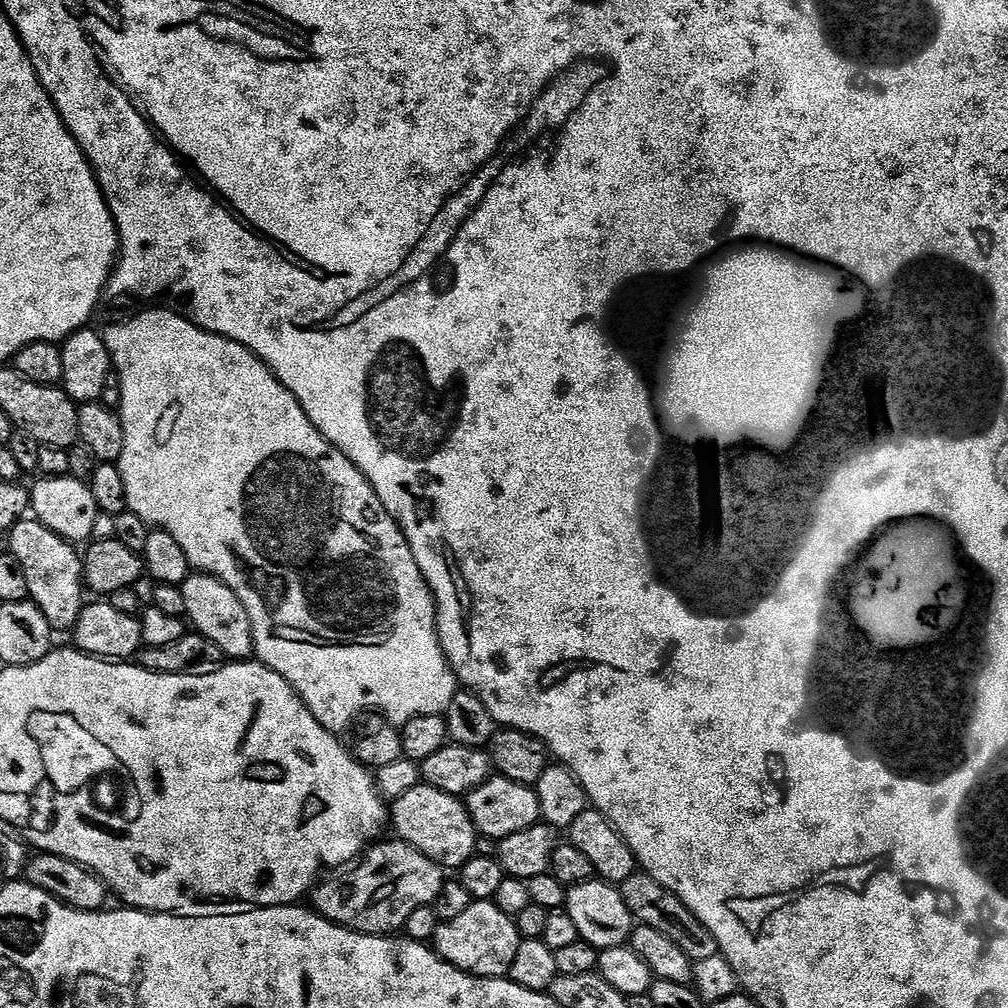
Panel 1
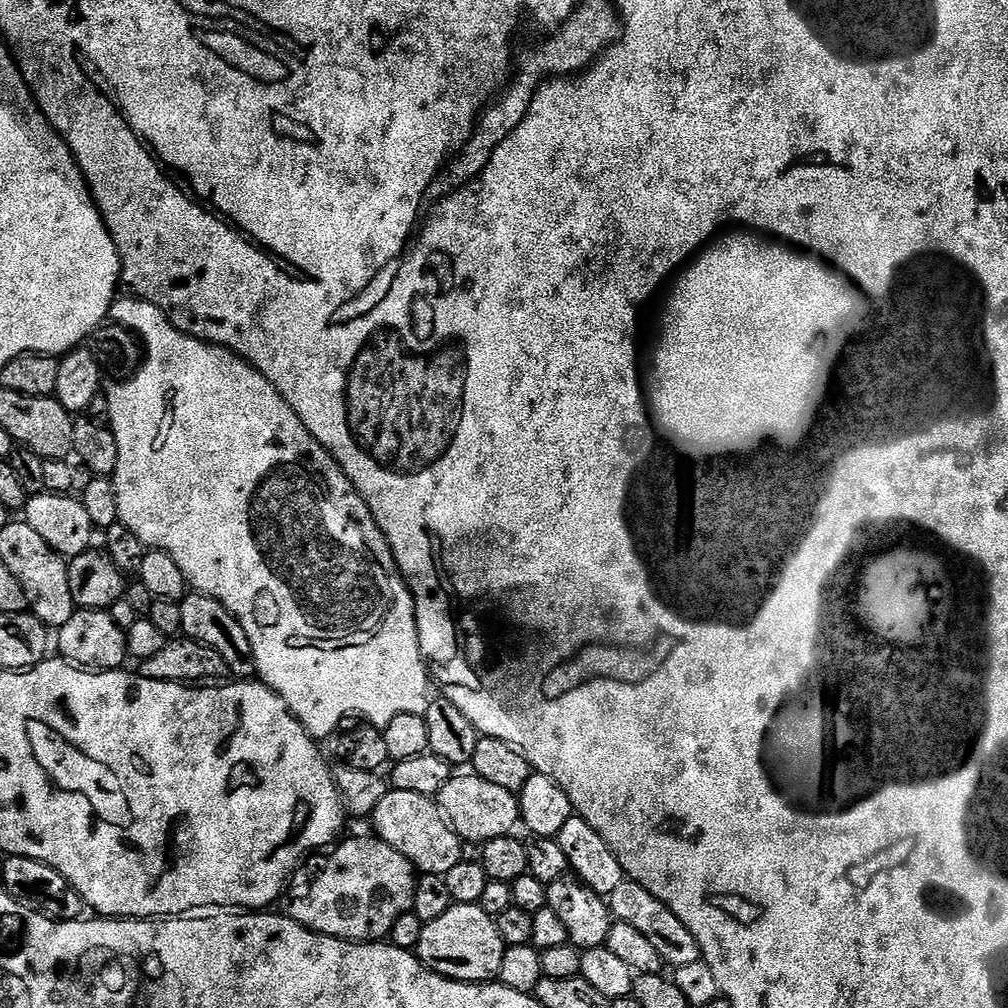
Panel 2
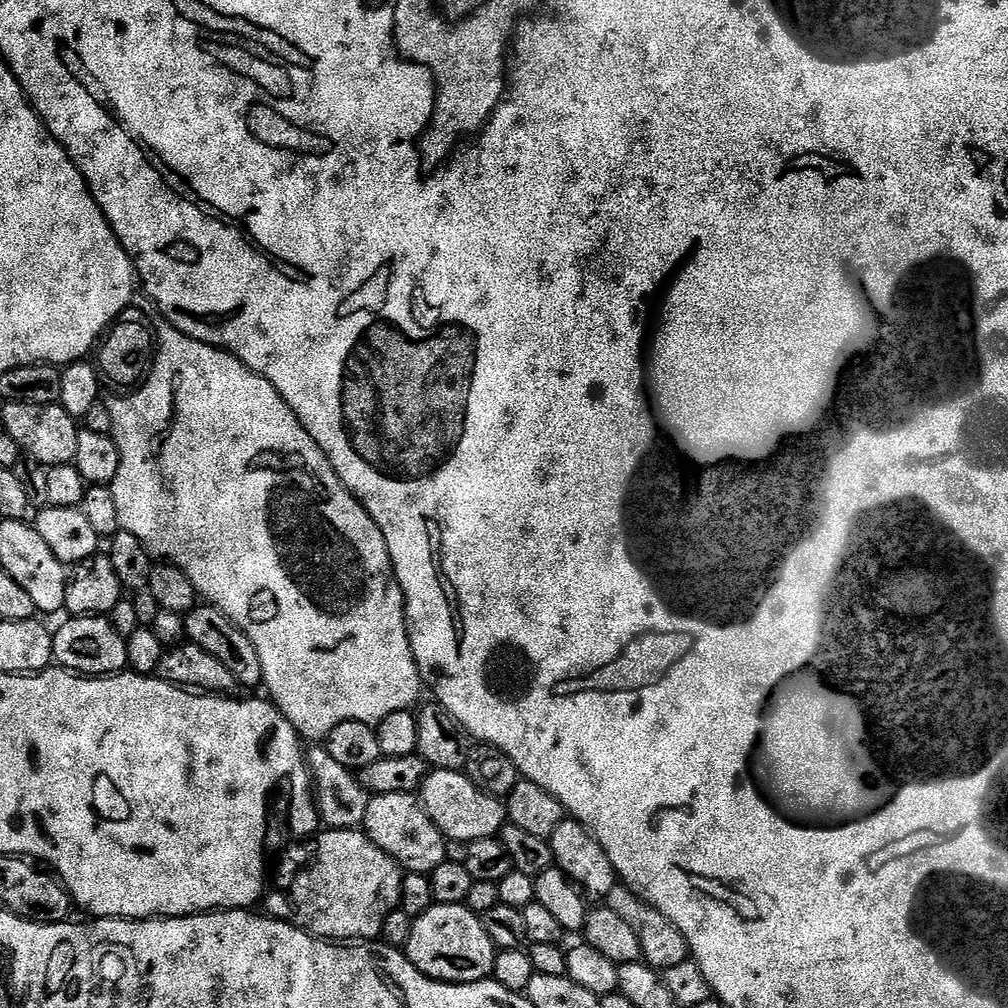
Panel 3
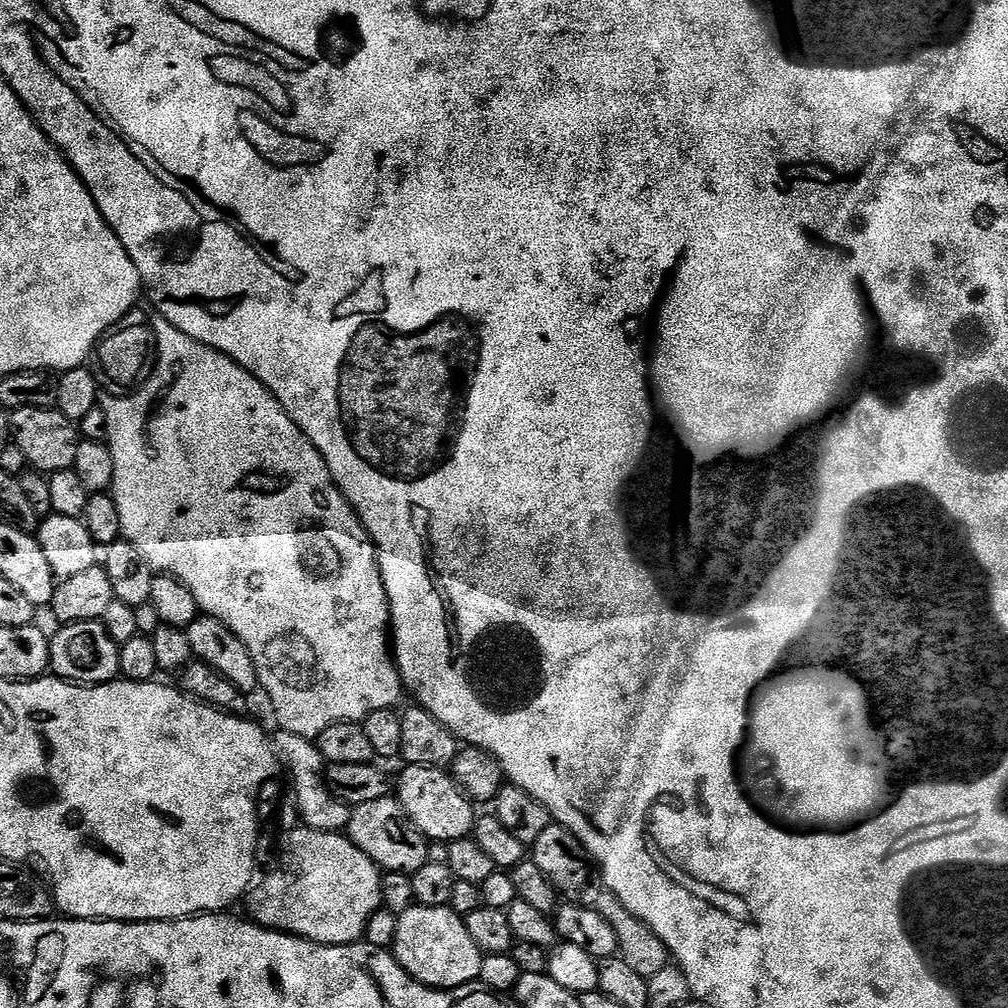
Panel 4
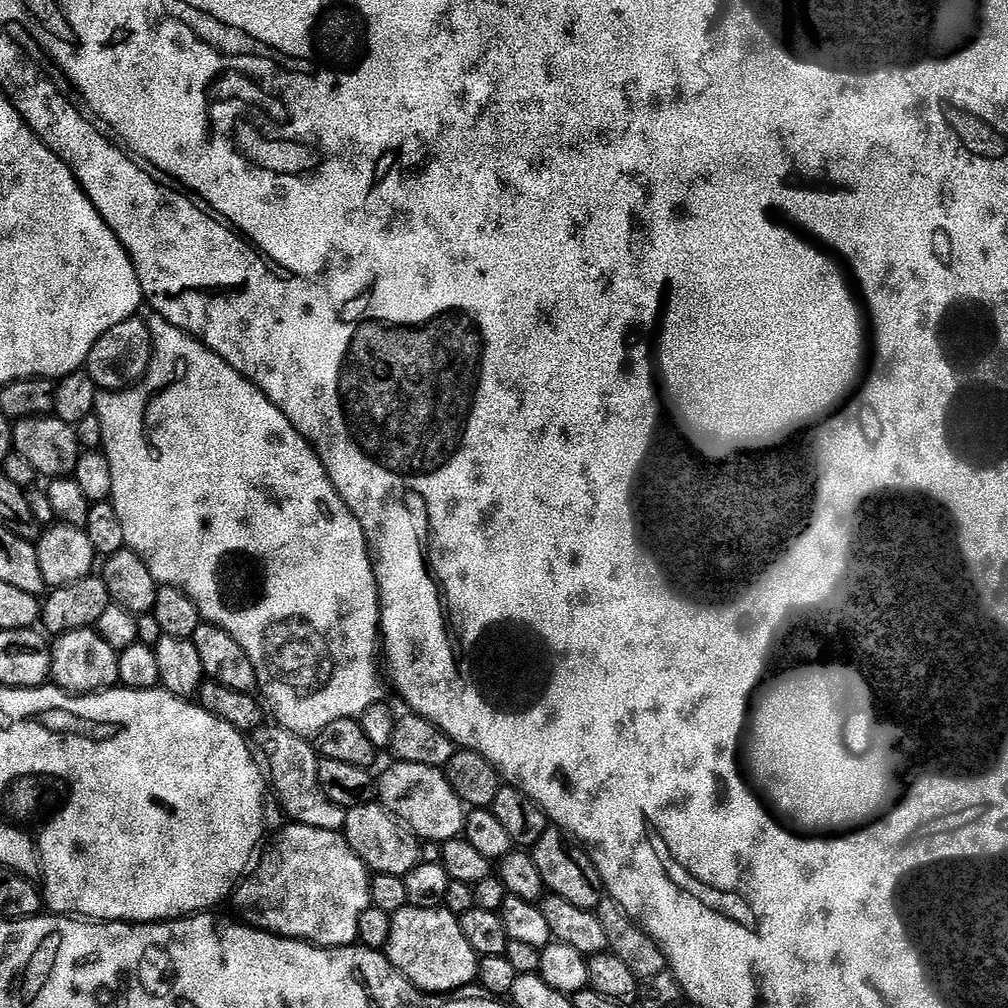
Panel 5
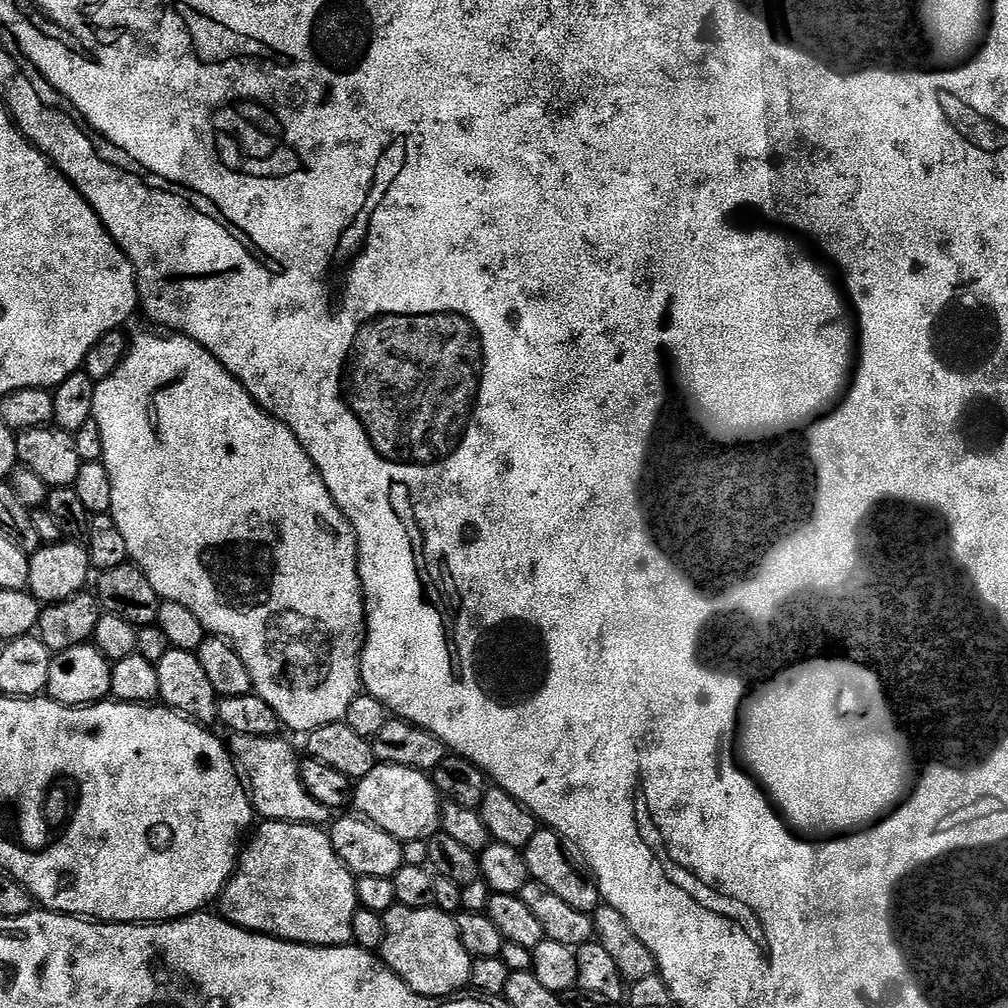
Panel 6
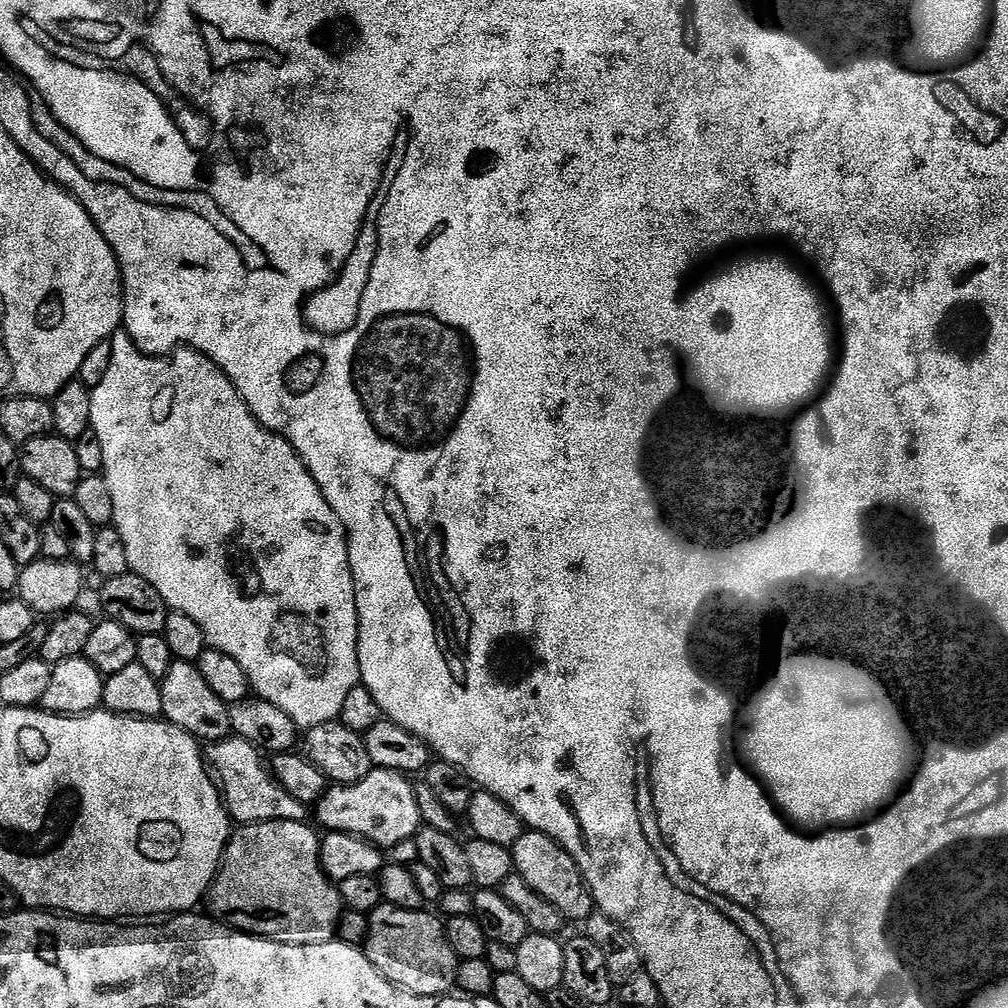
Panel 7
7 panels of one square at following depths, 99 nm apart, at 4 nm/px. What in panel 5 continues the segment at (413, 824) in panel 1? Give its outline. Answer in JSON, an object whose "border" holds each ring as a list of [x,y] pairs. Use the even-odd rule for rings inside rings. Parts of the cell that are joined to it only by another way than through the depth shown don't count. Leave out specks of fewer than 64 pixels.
{"border":[[[379,802],[347,809],[342,835],[350,846],[350,850],[354,850],[358,858],[362,858],[369,873],[381,872],[382,874],[405,876],[410,870],[414,870],[416,864],[421,863],[422,841],[420,837],[414,835],[398,817],[392,815]]]}

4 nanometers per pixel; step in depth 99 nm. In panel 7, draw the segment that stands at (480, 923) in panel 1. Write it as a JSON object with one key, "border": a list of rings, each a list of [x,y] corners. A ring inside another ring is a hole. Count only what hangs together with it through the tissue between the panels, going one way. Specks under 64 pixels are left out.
{"border":[[[383,902],[373,912],[368,913],[368,936],[364,939],[362,951],[395,988],[400,988],[403,992],[409,992],[415,996],[433,998],[443,998],[456,988],[458,961],[444,933],[445,921],[439,915],[436,916],[431,916],[428,910],[411,912]]]}

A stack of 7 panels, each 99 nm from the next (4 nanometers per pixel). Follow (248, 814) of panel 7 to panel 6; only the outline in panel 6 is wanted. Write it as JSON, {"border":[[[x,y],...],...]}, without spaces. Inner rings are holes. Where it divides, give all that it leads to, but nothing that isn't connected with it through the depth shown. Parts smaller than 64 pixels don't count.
{"border":[[[233,735],[230,740],[232,761],[240,779],[244,781],[244,787],[248,790],[248,797],[252,799],[252,807],[257,817],[265,821],[277,820],[287,824],[314,824],[324,826],[329,823],[330,809],[322,806],[322,802],[314,802],[304,785],[304,779],[300,773],[301,757],[296,757],[292,744],[280,736],[267,736],[266,738],[254,738],[253,736]]]}

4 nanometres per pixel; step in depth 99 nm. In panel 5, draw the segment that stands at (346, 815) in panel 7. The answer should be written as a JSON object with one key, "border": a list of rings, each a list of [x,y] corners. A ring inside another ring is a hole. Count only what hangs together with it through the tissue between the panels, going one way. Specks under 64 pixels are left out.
{"border":[[[417,764],[391,765],[378,776],[378,800],[392,815],[398,817],[421,841],[433,840],[436,846],[446,840],[455,840],[464,830],[466,806],[454,794],[450,782],[439,768]]]}

